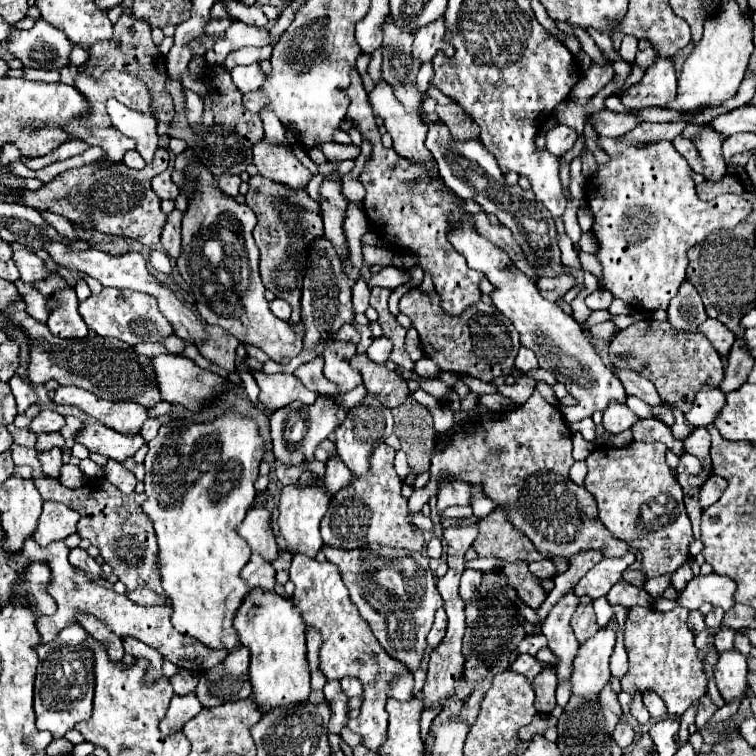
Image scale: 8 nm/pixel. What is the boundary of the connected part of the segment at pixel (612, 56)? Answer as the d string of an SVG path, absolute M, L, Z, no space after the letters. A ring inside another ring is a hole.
M593 28L589 29L590 36L594 39L596 45L611 61L624 60L613 48L610 36L603 34Z

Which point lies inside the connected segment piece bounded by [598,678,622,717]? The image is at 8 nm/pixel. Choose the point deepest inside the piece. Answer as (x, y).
(608, 698)

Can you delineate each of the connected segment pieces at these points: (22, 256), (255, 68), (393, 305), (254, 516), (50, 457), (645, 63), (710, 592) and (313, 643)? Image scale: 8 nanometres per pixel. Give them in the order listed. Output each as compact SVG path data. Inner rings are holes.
M28 249L16 251L12 259L14 259L14 263L16 263L18 271L20 271L22 281L26 281L26 283L34 283L34 281L40 281L40 279L44 279L44 277L50 275L46 271L46 267L44 267L44 261L40 257L36 257Z
M252 63L252 65L244 65L244 67L234 67L230 71L232 75L232 81L234 85L238 87L240 93L250 93L250 91L256 91L262 87L262 83L266 81L266 75L264 71L260 69L258 63Z
M406 283L398 286L396 289L394 289L388 299L388 307L390 309L390 312L397 316L399 314L399 308L398 303L400 298L407 293L409 290L412 289L412 287L418 288L420 286L420 283Z
M250 505L244 521L238 525L238 535L242 535L250 549L260 553L266 561L278 555L278 535L272 533L272 513L268 507Z
M50 449L44 453L38 453L38 459L42 463L42 471L50 479L60 477L60 467L62 467L62 451L60 449Z
M640 41L640 43L638 43L638 53L636 53L634 65L642 67L642 69L646 71L646 67L650 67L650 63L654 61L654 55L656 55L656 51L652 49L652 45L646 43L646 41Z
M718 573L698 575L682 591L682 595L678 597L678 605L686 609L698 609L702 603L712 603L728 611L730 607L734 607L734 591L736 583L730 577Z
M316 629L306 631L306 645L308 645L310 671L316 671L318 669L318 653L320 653L320 647L322 647L322 637L318 635Z

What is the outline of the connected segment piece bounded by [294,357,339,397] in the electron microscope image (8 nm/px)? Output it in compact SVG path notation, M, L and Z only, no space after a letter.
M318 357L314 361L298 367L294 371L294 375L298 379L302 379L302 383L308 389L312 389L312 391L316 391L320 395L330 395L330 397L338 397L339 395L336 384L324 377L324 373L322 373L322 359L318 359Z

